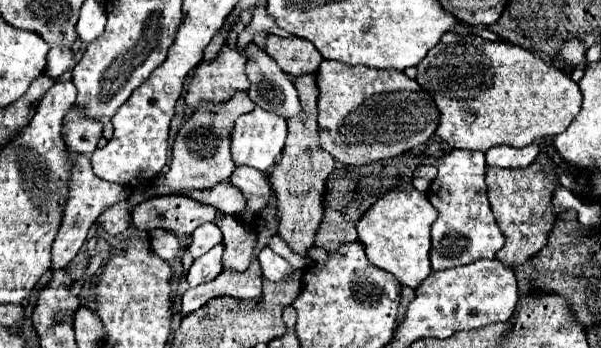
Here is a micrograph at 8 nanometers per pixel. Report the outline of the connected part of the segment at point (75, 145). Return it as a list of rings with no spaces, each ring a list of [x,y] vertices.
[[[71,107],[71,111],[63,119],[63,141],[65,145],[83,155],[91,155],[97,149],[97,141],[103,135],[101,123],[93,119],[85,119],[77,107]]]

